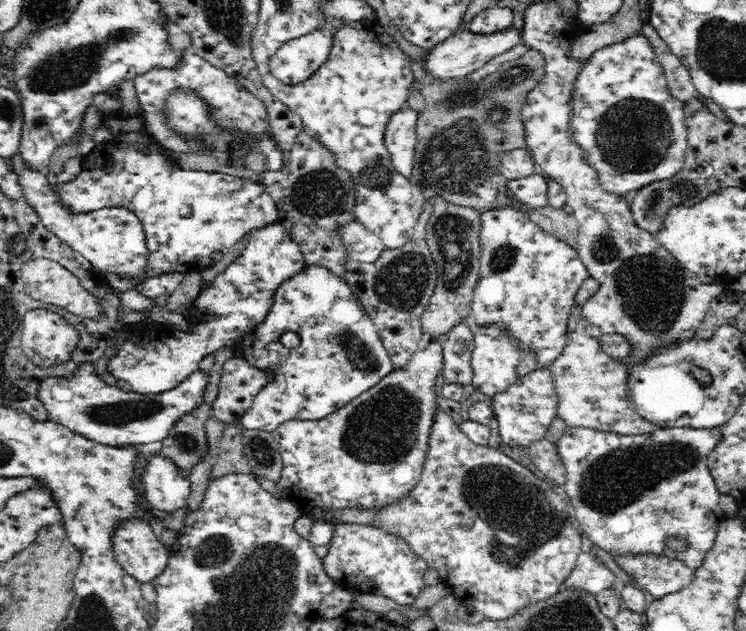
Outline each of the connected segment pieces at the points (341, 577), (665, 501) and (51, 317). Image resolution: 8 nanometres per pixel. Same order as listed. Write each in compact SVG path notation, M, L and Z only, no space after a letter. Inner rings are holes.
M334 523L337 531L324 559L326 570L332 578L336 578L337 586L347 591L373 591L399 604L413 604L425 587L422 578L429 569L428 563L406 543L380 529Z
M567 427L566 431L554 443L554 449L558 453L558 457L562 459L565 466L565 483L564 491L568 495L572 506L574 507L573 517L581 532L596 546L606 550L615 560L635 560L636 557L668 557L672 560L682 561L688 568L696 570L702 564L702 554L706 552L714 544L722 521L727 519L722 508L720 508L720 489L717 482L710 472L707 456L711 450L714 450L718 444L720 436L719 429L702 430L696 428L655 428L650 433L636 435L633 433L620 435L609 431L595 430L593 427ZM674 534L683 534L689 540L689 549L683 552L676 552L666 547L665 540L668 536Z
M56 307L34 308L24 313L21 347L28 360L40 370L60 370L66 366L80 340L80 330Z

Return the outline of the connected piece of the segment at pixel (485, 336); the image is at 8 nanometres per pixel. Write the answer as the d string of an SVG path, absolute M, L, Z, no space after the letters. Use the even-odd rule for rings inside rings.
M474 327L474 331L471 384L484 395L502 393L517 381L515 364L521 360L522 354L497 330Z

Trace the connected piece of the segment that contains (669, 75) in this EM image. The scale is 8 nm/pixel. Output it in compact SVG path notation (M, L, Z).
M650 23L646 24L643 27L642 35L648 38L660 64L664 67L670 94L682 101L697 94L697 88L694 86L688 67L672 52L668 43L658 34L654 26L651 26Z

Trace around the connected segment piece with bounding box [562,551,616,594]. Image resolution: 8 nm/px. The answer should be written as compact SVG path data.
M581 552L577 558L577 565L573 573L565 580L564 586L577 583L577 586L585 587L586 590L602 592L609 589L616 580L616 574L592 552Z

